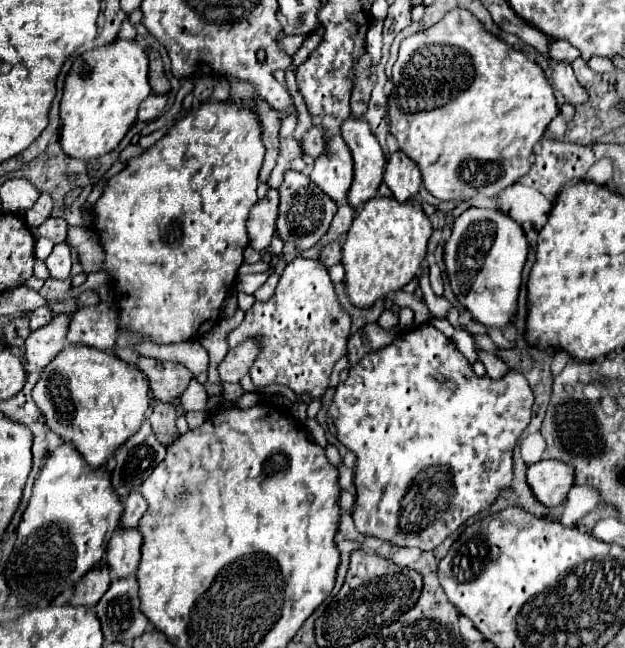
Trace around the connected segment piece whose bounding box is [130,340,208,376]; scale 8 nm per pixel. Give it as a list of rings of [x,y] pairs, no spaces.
[[[140,342],[130,346],[138,356],[148,356],[156,360],[174,360],[184,364],[194,376],[208,368],[208,352],[200,346],[200,342],[180,342],[180,344],[152,344]]]

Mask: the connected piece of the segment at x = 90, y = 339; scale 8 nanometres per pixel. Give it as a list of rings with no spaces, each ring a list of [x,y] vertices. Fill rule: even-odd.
[[[110,302],[80,308],[72,316],[66,338],[70,344],[112,352],[116,348],[116,308]]]

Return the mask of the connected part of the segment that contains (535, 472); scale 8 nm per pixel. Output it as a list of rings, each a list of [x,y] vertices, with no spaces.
[[[540,460],[528,466],[526,472],[526,484],[530,486],[534,498],[548,508],[564,502],[572,482],[574,482],[574,468],[558,460]]]

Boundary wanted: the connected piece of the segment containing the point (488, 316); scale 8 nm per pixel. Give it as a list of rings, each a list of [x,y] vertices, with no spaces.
[[[468,208],[454,220],[452,234],[444,244],[446,272],[452,292],[474,320],[494,328],[510,324],[516,314],[526,254],[528,242],[522,226],[502,210]]]

